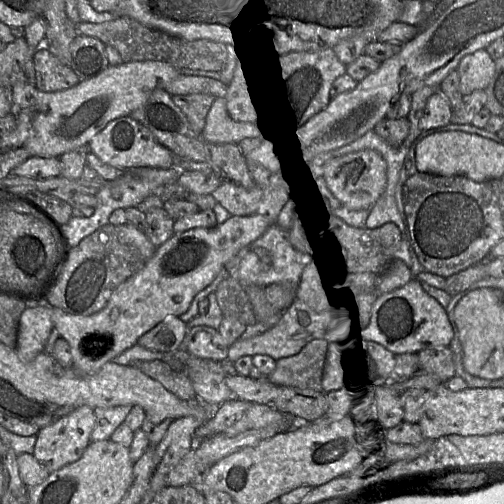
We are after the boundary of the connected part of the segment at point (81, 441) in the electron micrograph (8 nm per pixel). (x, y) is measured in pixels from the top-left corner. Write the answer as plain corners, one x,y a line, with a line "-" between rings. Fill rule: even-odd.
86,405
80,406
56,422
39,430
36,435
33,455
50,473
55,472
81,458
91,442
94,426
94,409

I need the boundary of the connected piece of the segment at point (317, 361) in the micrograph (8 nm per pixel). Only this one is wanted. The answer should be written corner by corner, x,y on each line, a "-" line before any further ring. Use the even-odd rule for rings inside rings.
323,339
312,340
298,354
277,360
275,370
267,379
277,386
322,392
326,349

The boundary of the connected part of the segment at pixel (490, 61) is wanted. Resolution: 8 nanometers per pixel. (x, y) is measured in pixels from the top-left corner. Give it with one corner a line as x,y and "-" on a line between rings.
482,49
464,57
458,65
461,91
464,96
475,90
485,90
495,74
496,61

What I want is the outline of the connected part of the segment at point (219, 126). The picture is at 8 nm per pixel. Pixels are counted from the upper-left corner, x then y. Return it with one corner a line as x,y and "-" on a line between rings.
226,97
215,98
202,132
202,138
215,144
238,144
245,138
257,136
258,130
250,124
234,121
228,111

